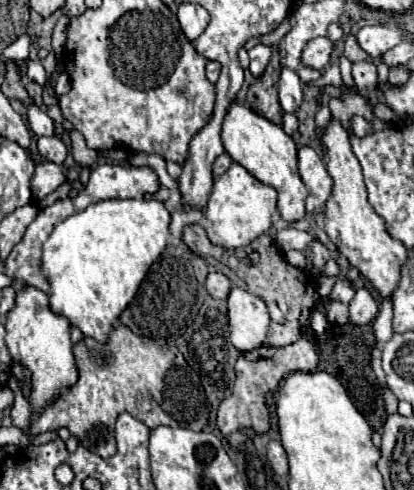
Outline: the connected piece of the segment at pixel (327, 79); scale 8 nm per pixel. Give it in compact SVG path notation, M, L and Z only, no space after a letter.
M334 64L329 67L324 75L321 76L317 81L308 82L309 85L315 85L319 87L324 87L327 85L333 85L339 87L343 84L342 76L338 65Z

